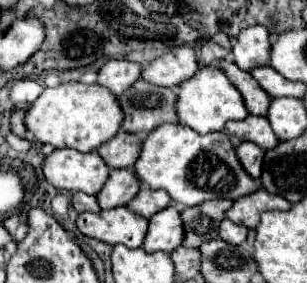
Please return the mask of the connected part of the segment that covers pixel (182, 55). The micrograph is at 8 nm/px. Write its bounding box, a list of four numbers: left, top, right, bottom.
[143,45,199,89]

